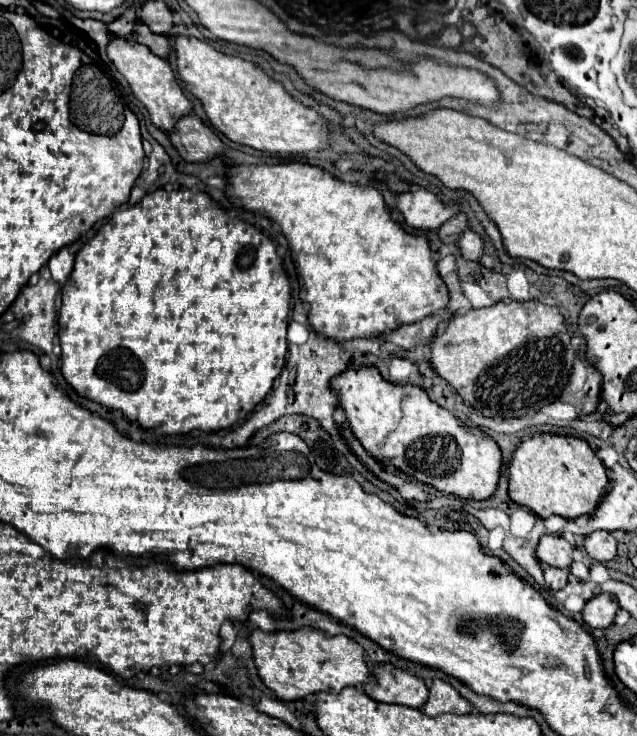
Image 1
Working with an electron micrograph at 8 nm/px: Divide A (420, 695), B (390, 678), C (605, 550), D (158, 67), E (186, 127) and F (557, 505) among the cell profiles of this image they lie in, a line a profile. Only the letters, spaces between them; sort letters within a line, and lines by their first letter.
A B
C
D
E
F

